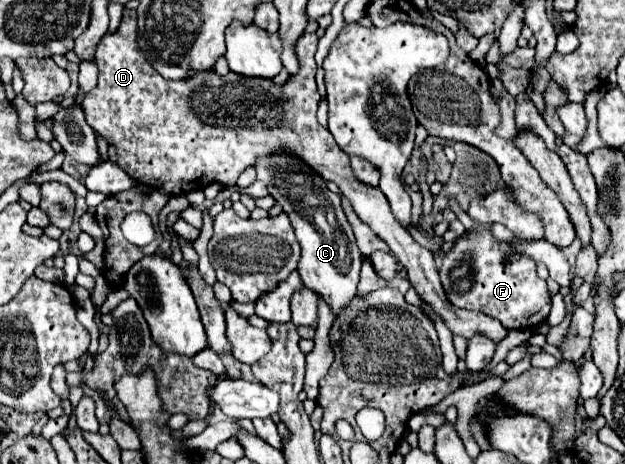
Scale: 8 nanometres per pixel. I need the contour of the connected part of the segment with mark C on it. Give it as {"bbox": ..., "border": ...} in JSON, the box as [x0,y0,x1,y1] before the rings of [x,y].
{"bbox":[255,149,361,317],"border":[[[279,149],[259,157],[255,171],[257,179],[269,185],[269,193],[281,205],[283,213],[289,215],[289,221],[295,229],[295,237],[301,245],[297,271],[303,285],[321,295],[337,317],[339,311],[345,309],[347,301],[355,297],[361,269],[361,253],[355,245],[355,235],[343,213],[339,195],[329,191],[325,179],[291,151]]]}

